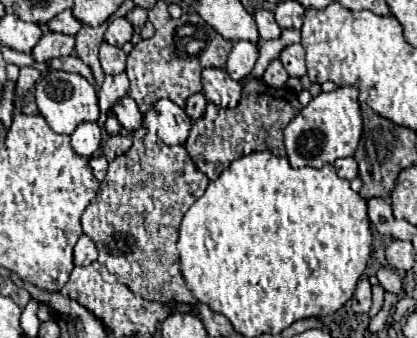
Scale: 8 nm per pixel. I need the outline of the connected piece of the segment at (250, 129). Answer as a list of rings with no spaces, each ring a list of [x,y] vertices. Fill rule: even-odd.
[[[249,79],[243,87],[243,97],[237,109],[221,109],[213,103],[207,105],[205,115],[193,123],[185,149],[197,169],[213,181],[223,169],[229,167],[231,161],[249,155],[251,151],[269,151],[273,155],[285,157],[283,129],[299,111],[301,103],[293,91],[271,89],[261,79]]]

